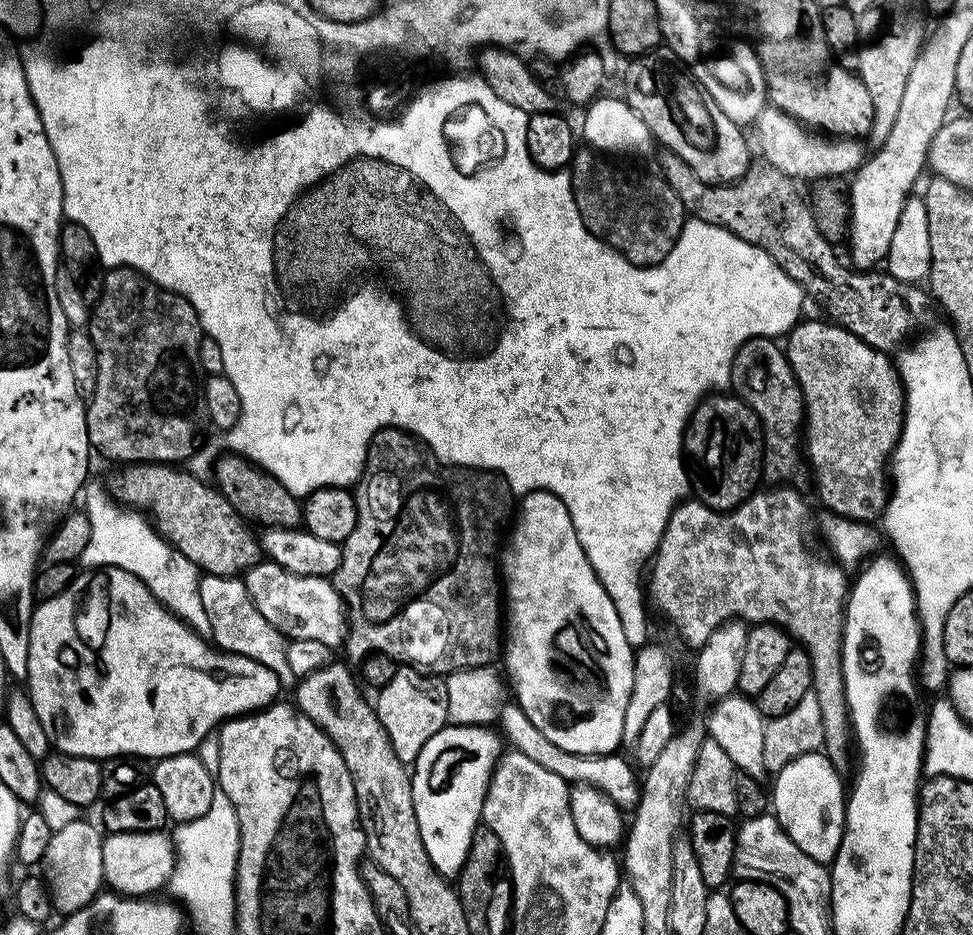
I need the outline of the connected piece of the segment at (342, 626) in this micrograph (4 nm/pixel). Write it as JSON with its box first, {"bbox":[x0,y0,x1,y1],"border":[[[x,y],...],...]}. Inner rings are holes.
{"bbox":[244,560,347,650],"border":[[[262,560],[244,574],[245,588],[256,609],[290,640],[316,640],[331,650],[341,647],[347,635],[344,602],[327,577],[287,572],[271,560]]]}

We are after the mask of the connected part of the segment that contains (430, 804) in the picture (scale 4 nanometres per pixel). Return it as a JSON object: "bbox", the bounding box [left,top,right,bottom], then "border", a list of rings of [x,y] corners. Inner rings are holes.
{"bbox":[411,724,502,878],"border":[[[452,724],[426,746],[422,746],[422,754],[418,754],[411,769],[412,797],[414,798],[414,814],[418,818],[418,830],[422,834],[422,846],[426,846],[426,854],[430,854],[430,862],[438,869],[441,876],[452,878],[460,871],[460,867],[468,861],[468,851],[472,835],[476,833],[484,811],[484,796],[488,792],[488,784],[492,780],[492,770],[496,767],[501,755],[502,740],[491,727],[475,724]]]}

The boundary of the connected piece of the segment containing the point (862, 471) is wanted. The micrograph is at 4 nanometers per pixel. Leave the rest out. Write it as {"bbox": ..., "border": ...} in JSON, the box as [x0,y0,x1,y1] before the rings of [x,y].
{"bbox":[786,322,904,522],"border":[[[835,322],[804,323],[797,323],[787,333],[786,355],[804,395],[802,451],[810,476],[812,472],[816,479],[816,492],[831,515],[861,522],[879,521],[890,495],[892,451],[896,449],[900,432],[904,429],[904,386],[900,382],[897,365],[889,353],[872,349]]]}

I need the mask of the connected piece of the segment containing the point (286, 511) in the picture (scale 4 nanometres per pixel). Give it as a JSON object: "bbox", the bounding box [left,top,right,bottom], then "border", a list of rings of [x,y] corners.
{"bbox":[214,454,304,529],"border":[[[228,454],[228,457],[216,468],[214,487],[216,491],[223,494],[226,502],[230,502],[230,506],[240,517],[253,525],[262,524],[261,526],[265,529],[299,529],[301,527],[304,518],[301,501],[290,490],[286,490],[286,486],[282,486],[278,478],[271,476],[251,460]]]}

